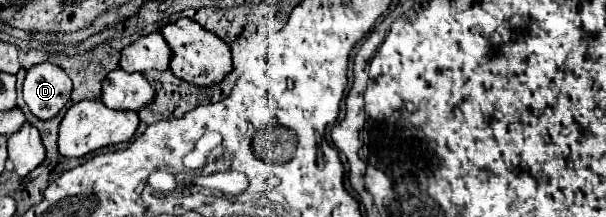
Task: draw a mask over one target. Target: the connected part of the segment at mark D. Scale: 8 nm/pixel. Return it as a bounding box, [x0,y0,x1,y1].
[23,63,71,121]

